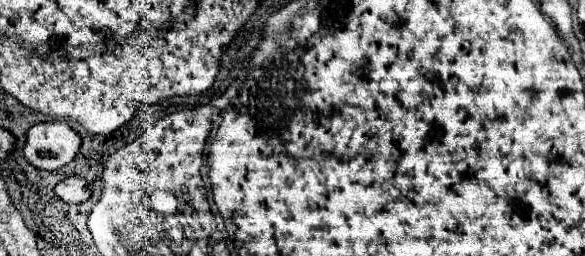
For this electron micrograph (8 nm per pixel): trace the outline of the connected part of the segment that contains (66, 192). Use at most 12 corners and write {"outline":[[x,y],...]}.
{"outline":[[70,176],[56,184],[56,196],[68,204],[86,202],[86,180]]}

